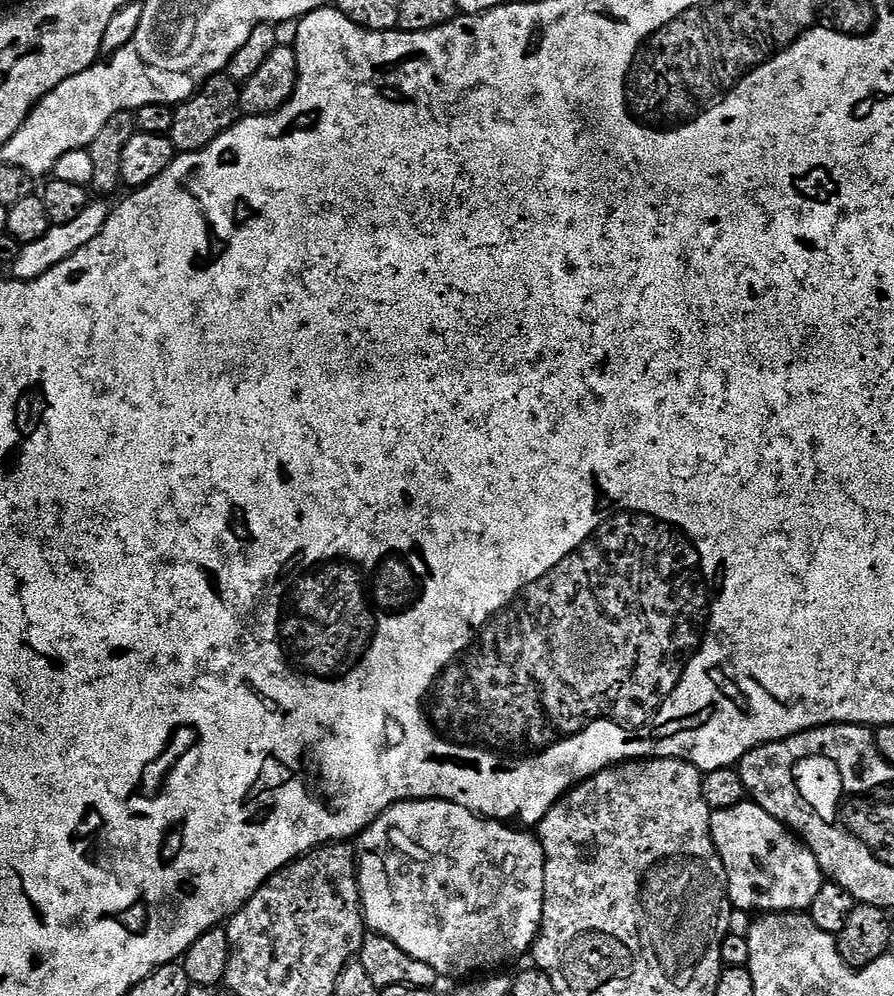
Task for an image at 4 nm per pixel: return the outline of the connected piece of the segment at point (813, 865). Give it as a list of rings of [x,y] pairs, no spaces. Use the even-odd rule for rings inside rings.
[[[755,802],[713,811],[712,841],[728,872],[728,895],[737,909],[757,908],[760,914],[804,912],[826,881],[808,845]]]

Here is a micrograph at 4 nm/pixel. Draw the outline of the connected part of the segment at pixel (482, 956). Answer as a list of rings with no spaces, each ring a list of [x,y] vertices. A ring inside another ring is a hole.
[[[401,800],[399,804],[392,805],[358,837],[358,879],[365,925],[375,935],[390,938],[411,956],[434,966],[437,977],[440,978],[448,975],[471,977],[473,974],[503,969],[500,968],[503,964],[518,959],[523,952],[533,951],[536,937],[540,934],[540,923],[544,921],[544,846],[533,833],[532,837],[528,832],[531,831],[521,830],[503,820],[479,815],[450,800]],[[474,948],[478,950],[476,956],[468,956]]]

